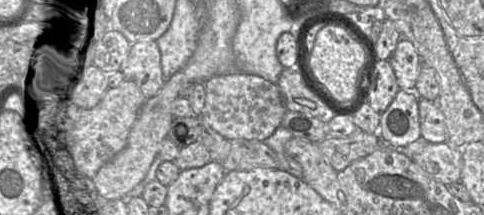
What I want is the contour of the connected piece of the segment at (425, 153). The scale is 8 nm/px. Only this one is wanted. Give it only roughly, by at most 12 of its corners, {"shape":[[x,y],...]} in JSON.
{"shape":[[419,138],[397,149],[433,179],[460,180],[459,148]]}

